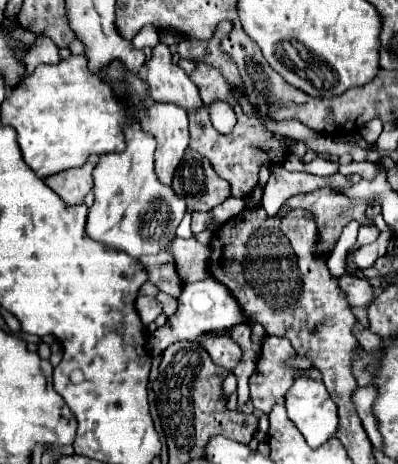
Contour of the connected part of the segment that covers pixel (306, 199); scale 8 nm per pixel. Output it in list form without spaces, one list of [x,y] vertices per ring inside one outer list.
[[[321,188],[309,194],[297,194],[289,198],[281,212],[289,208],[305,208],[317,218],[317,226],[321,232],[321,246],[317,248],[317,254],[329,254],[341,234],[341,230],[351,220],[359,220],[365,224],[365,202],[351,202],[347,196],[337,194],[331,188]]]

